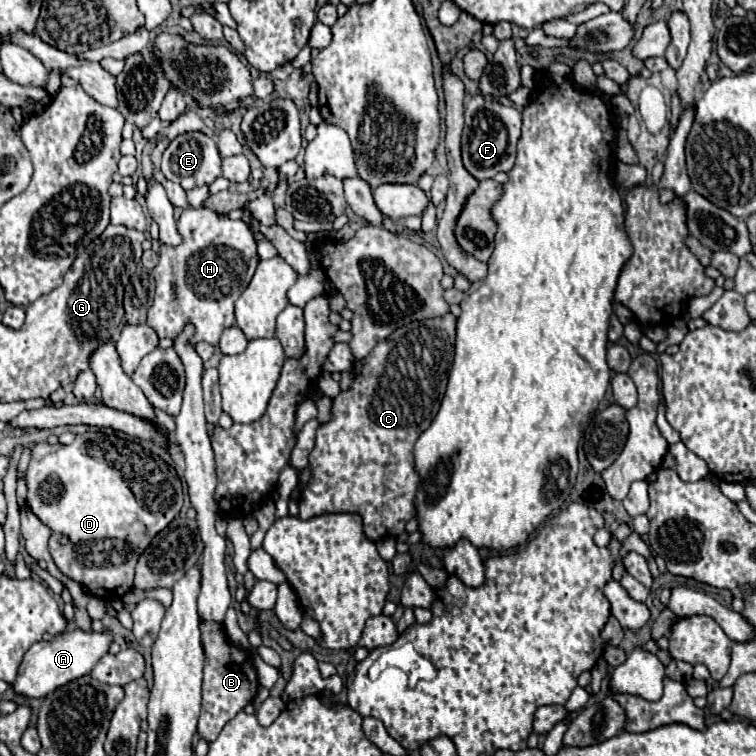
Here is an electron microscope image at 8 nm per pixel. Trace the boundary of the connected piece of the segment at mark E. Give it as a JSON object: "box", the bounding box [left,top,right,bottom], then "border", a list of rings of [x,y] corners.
{"box":[162,131,222,191],"border":[[[192,131],[192,133],[182,133],[176,139],[172,139],[162,155],[162,173],[166,179],[180,183],[186,191],[200,185],[210,185],[214,179],[222,175],[220,153],[218,153],[214,137],[208,137],[200,131]]]}

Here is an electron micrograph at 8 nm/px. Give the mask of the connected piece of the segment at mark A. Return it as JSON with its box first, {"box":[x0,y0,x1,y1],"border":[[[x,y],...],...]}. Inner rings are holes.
{"box":[12,629,112,699],"border":[[[80,629],[72,631],[72,633],[62,633],[62,635],[56,635],[52,641],[38,641],[34,643],[20,667],[18,667],[18,675],[12,683],[12,689],[18,693],[18,695],[24,695],[24,697],[30,697],[30,699],[44,699],[46,695],[50,695],[54,689],[66,685],[68,681],[74,681],[82,675],[88,675],[94,665],[98,663],[98,659],[102,655],[108,653],[108,647],[112,643],[112,633],[84,633]]]}

